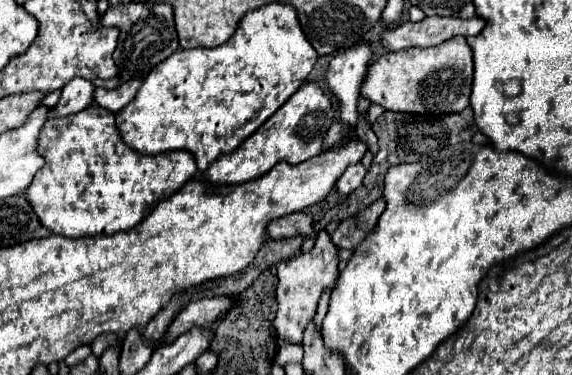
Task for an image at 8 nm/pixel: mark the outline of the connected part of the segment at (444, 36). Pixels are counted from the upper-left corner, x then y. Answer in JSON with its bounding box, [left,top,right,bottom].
[381,16,483,50]

